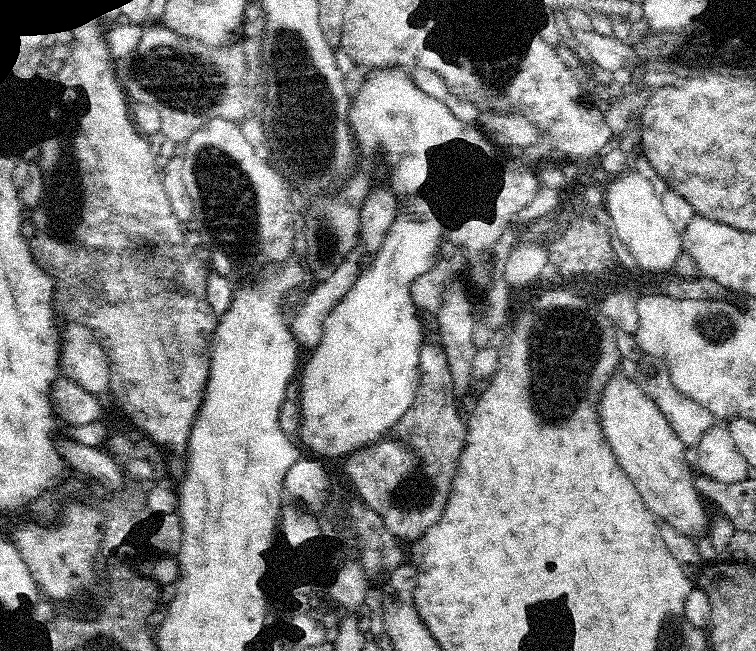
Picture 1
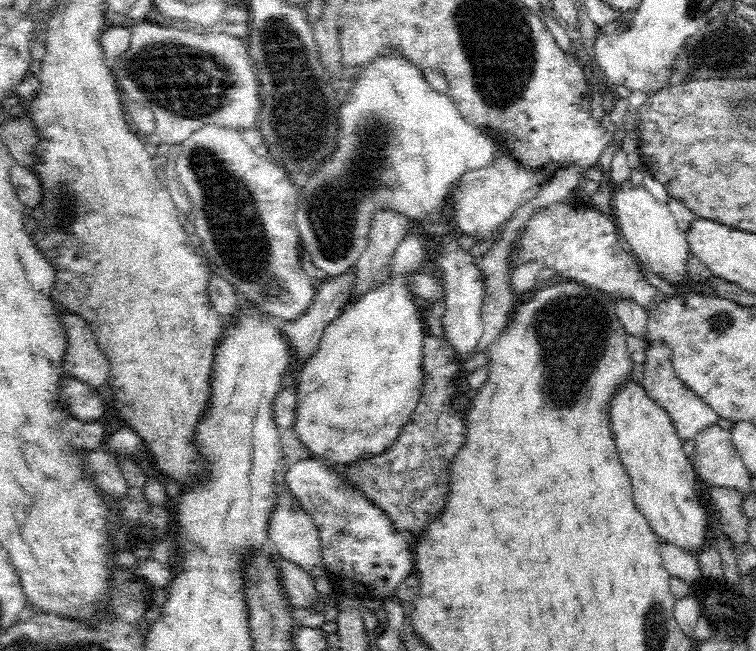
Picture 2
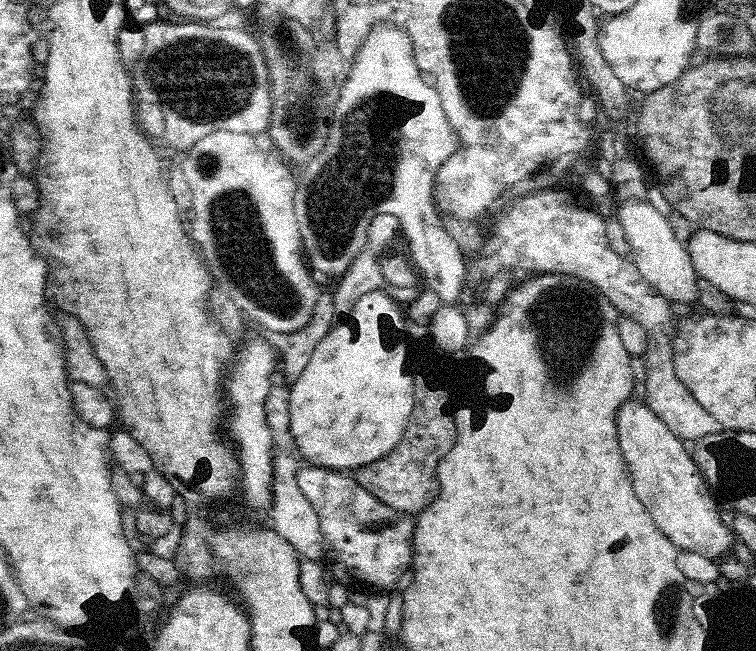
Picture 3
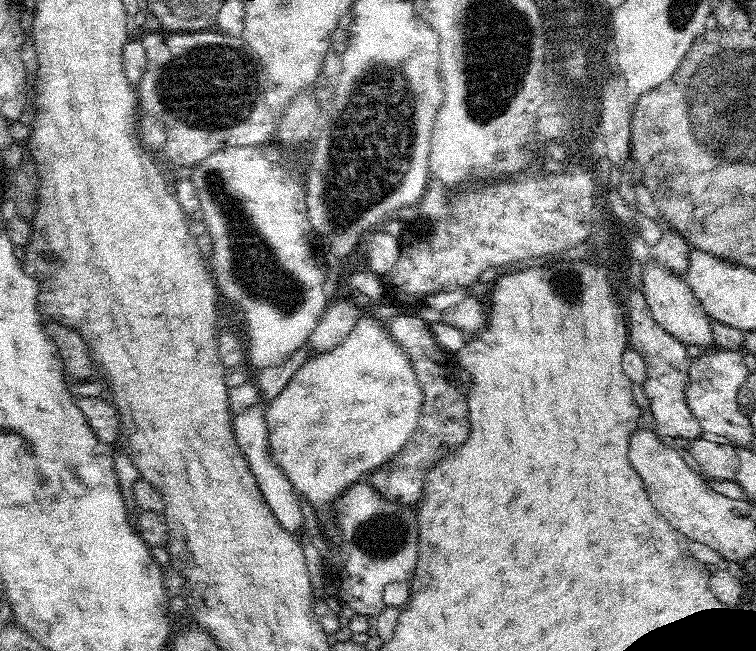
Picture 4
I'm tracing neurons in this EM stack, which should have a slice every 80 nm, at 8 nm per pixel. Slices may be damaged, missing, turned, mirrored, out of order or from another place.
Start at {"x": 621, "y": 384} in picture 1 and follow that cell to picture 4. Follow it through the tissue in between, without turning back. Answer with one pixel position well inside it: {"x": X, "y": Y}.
{"x": 710, "y": 518}

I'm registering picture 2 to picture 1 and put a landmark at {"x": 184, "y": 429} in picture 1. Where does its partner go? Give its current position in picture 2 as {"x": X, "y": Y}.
{"x": 182, "y": 425}

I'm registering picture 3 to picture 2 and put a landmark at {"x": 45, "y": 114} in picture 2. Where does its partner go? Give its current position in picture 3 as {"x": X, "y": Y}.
{"x": 53, "y": 115}

